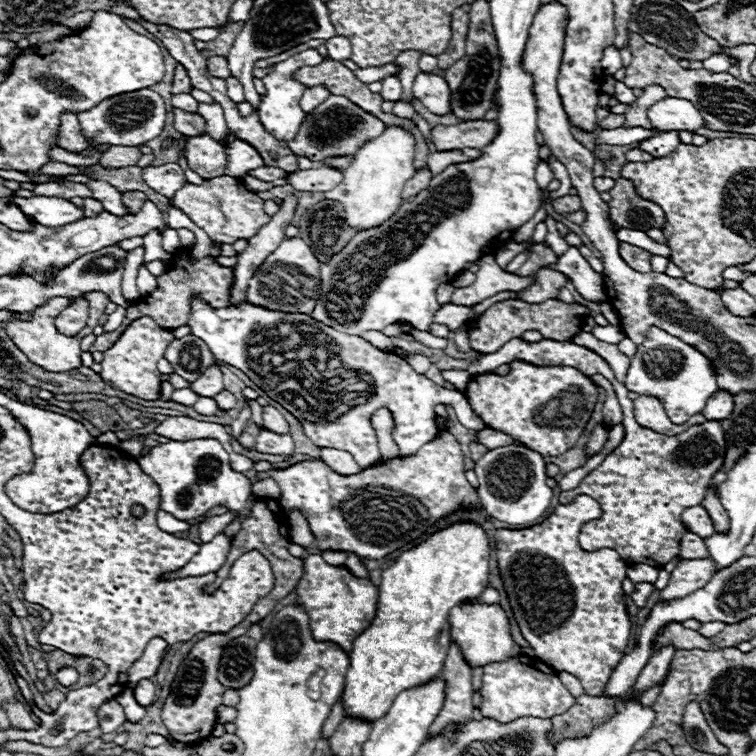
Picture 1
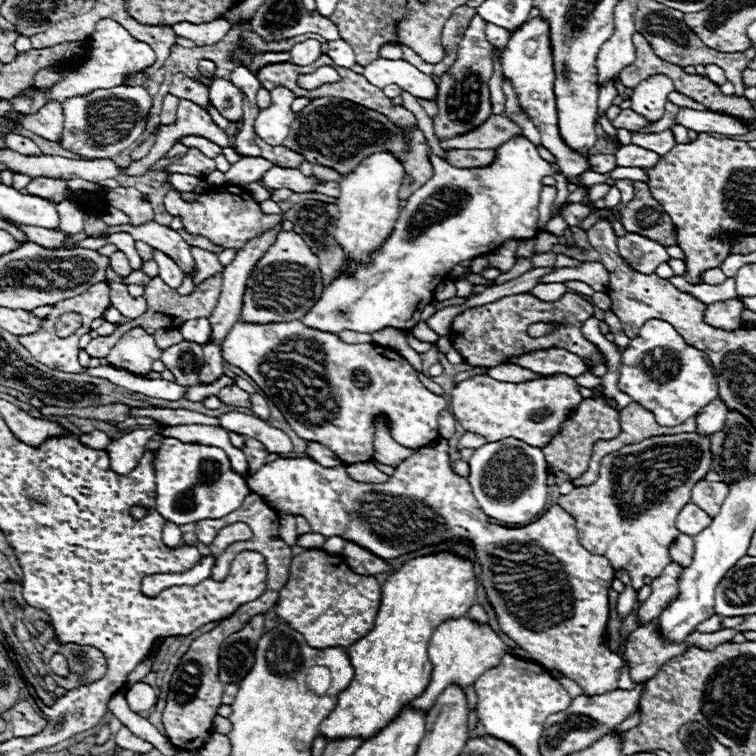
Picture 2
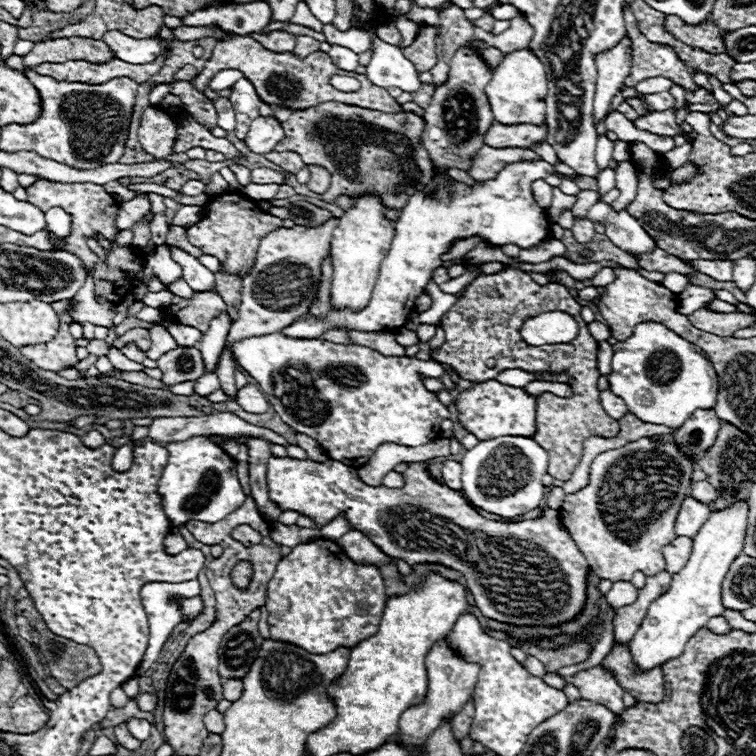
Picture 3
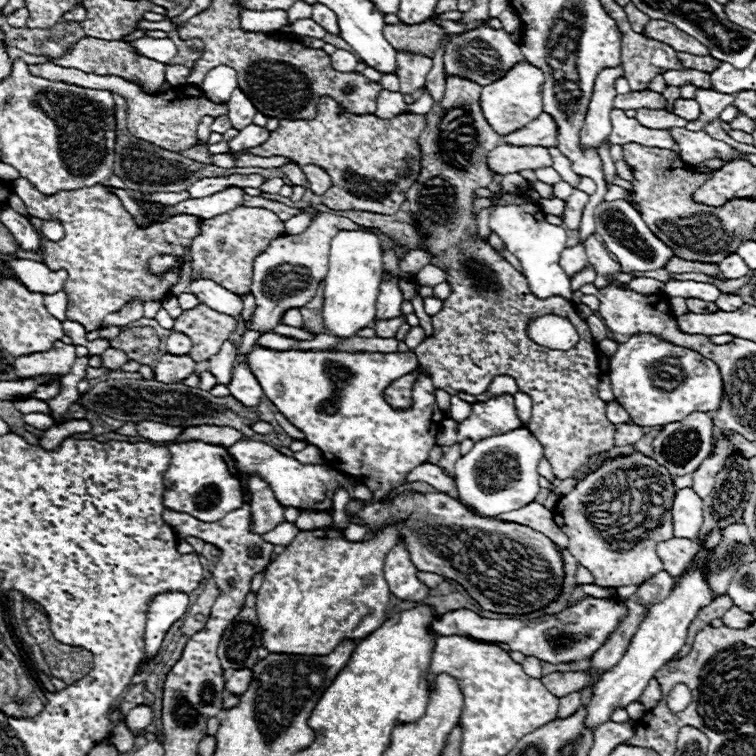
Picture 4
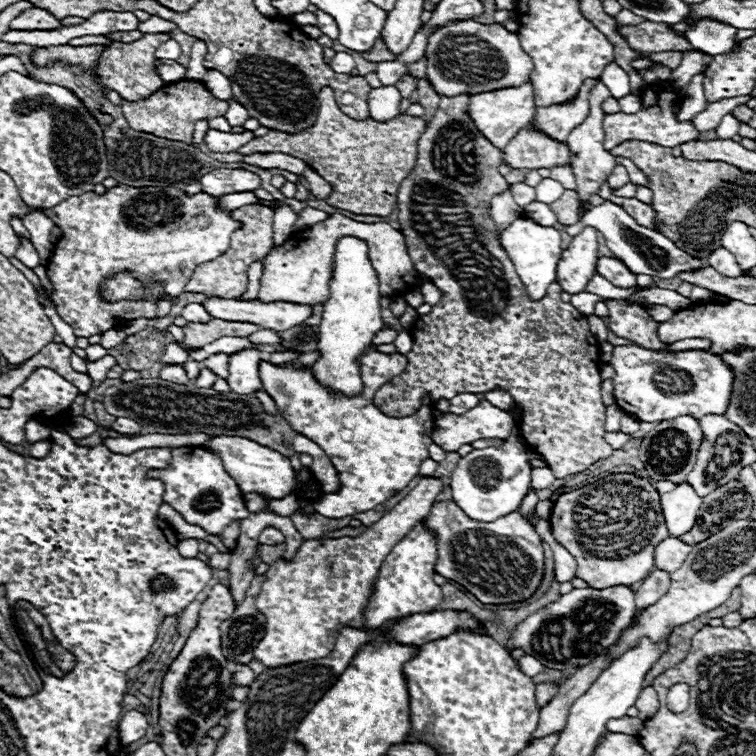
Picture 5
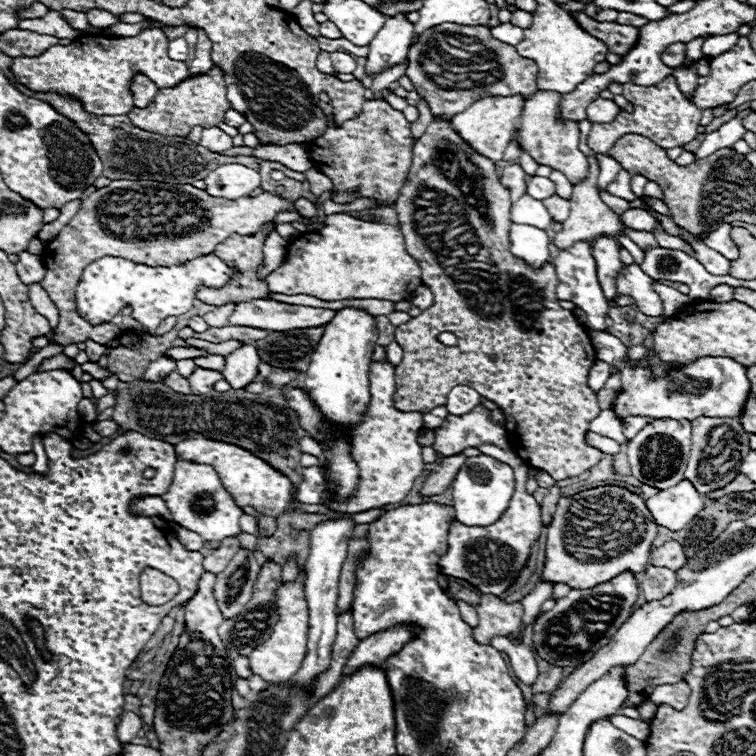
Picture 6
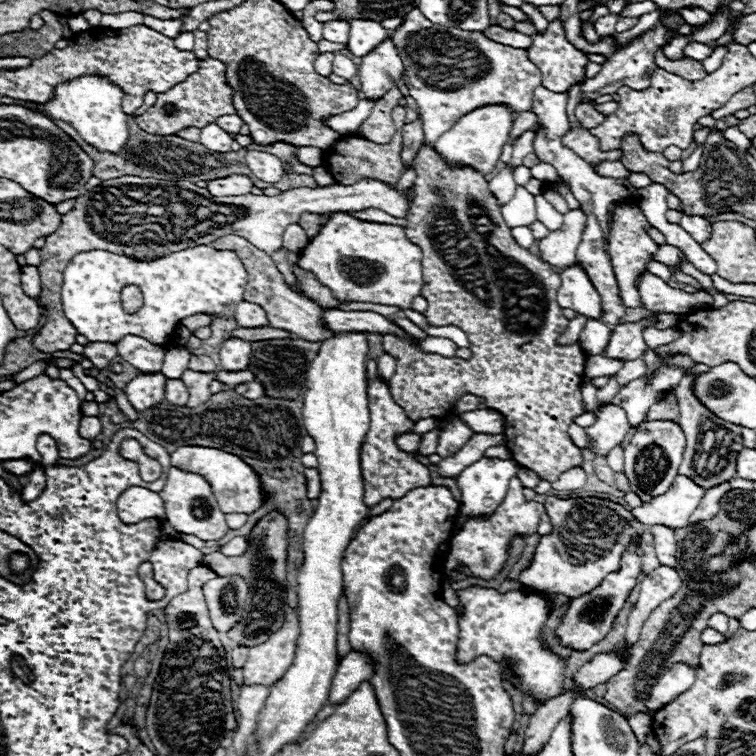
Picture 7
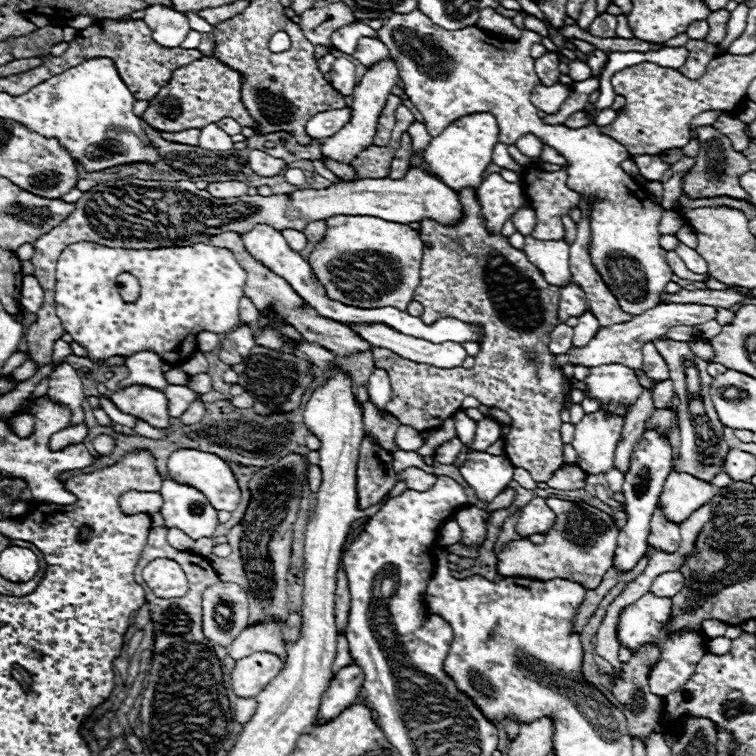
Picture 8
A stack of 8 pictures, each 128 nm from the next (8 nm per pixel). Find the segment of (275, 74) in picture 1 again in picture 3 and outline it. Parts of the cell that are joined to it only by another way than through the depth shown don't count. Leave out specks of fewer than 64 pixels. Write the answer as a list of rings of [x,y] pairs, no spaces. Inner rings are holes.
[[[298,36],[296,38],[296,48],[294,48],[294,54],[306,58],[308,54],[314,54],[320,50],[320,42],[310,38],[310,36]],[[260,116],[250,124],[250,130],[244,138],[244,144],[248,146],[250,152],[264,154],[264,152],[272,150],[282,140],[282,136],[284,136],[284,132],[282,132],[278,120]]]

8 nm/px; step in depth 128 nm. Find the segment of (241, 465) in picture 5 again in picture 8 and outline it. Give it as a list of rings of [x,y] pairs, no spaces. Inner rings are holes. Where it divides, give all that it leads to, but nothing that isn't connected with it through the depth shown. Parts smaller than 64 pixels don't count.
[[[180,448],[168,458],[166,476],[172,478],[174,482],[184,482],[188,486],[196,486],[196,490],[200,490],[208,498],[208,502],[212,502],[212,508],[216,508],[216,510],[232,512],[238,506],[240,490],[238,490],[238,484],[232,476],[232,470],[228,468],[228,464],[224,460],[216,458],[214,454],[190,450],[190,448]]]

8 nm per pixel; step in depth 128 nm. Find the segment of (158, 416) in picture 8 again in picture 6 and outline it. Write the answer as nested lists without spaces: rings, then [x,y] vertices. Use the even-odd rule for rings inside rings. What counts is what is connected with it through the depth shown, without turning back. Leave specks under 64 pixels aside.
[[[160,356],[158,360],[150,362],[146,374],[142,374],[142,380],[146,380],[146,382],[162,382],[174,370],[176,370],[176,362],[170,360],[170,358]]]

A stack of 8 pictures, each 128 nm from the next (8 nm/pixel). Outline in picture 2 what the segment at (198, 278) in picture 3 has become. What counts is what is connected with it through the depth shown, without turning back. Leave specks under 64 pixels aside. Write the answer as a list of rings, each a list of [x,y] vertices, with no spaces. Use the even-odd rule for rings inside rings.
[[[148,222],[138,228],[130,226],[130,224],[106,228],[106,234],[114,234],[114,232],[128,232],[134,240],[142,240],[148,246],[170,256],[184,274],[188,274],[188,272],[196,274],[196,262],[190,254],[190,246],[182,240],[182,236],[176,230],[170,230],[170,228],[160,226],[156,222]]]

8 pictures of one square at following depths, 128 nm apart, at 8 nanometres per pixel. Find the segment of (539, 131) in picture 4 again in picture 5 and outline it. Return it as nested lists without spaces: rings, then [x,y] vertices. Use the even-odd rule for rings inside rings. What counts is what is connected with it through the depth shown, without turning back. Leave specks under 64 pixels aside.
[[[588,78],[584,86],[580,86],[580,96],[576,96],[572,102],[564,102],[558,106],[544,106],[536,110],[534,124],[540,128],[544,134],[548,134],[554,140],[566,142],[568,134],[586,120],[590,112],[590,90],[596,84],[596,80]]]

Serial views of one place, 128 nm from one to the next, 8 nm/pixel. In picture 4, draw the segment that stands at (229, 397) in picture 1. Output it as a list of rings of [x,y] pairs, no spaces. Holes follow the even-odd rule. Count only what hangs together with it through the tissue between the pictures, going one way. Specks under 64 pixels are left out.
[[[320,214],[302,234],[282,234],[268,246],[266,252],[262,252],[254,262],[254,276],[250,292],[256,296],[256,310],[250,320],[250,326],[260,332],[268,332],[274,326],[280,324],[280,314],[284,314],[290,308],[302,308],[306,306],[320,282],[326,278],[328,272],[328,254],[330,254],[330,242],[336,232],[340,230],[364,230],[364,226],[358,226],[356,222],[334,216],[334,214]],[[226,340],[216,356],[212,356],[209,360],[196,364],[196,372],[212,372],[212,374],[218,378],[218,384],[228,386],[228,382],[230,382],[230,378],[232,378],[234,360],[236,360],[236,348],[234,348],[234,344],[232,344],[230,340]]]

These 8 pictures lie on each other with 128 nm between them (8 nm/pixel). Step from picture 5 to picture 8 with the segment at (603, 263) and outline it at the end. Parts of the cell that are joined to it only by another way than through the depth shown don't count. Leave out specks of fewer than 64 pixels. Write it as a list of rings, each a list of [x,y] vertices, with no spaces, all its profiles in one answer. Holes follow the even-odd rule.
[[[680,290],[678,294],[662,294],[662,302],[682,302],[682,304],[710,304],[710,306],[722,306],[732,308],[742,304],[744,300],[754,296],[744,296],[738,290]]]

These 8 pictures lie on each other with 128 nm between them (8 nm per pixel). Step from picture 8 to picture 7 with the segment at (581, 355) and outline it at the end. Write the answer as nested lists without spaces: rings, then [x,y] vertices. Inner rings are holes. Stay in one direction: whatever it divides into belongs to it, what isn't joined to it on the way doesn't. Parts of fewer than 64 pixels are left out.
[[[648,316],[636,322],[624,322],[624,324],[614,326],[610,334],[610,342],[604,348],[602,356],[624,360],[624,362],[640,358],[648,350],[642,334],[646,328],[652,328],[656,322],[658,322],[656,316]]]

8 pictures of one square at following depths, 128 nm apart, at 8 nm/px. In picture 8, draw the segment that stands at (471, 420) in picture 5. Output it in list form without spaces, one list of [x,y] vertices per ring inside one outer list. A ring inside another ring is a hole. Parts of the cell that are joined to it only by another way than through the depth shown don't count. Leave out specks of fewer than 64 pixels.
[[[452,438],[450,442],[446,442],[446,444],[436,448],[434,460],[440,462],[440,464],[454,464],[458,454],[460,454],[460,450],[462,450],[462,442],[458,438]]]

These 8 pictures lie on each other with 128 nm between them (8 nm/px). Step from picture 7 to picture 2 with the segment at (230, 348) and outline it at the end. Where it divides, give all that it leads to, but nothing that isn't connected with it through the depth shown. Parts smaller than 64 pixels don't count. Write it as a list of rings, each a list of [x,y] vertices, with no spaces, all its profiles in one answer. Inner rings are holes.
[[[250,394],[250,402],[252,402],[252,412],[254,412],[258,418],[266,420],[266,418],[270,416],[270,408],[268,408],[268,402],[266,402],[264,396],[260,396],[260,394]]]

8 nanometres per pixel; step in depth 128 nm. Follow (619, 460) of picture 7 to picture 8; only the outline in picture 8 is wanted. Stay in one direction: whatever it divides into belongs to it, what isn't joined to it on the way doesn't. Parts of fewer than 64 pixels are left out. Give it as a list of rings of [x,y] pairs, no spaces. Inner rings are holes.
[[[613,467],[605,474],[605,476],[609,483],[610,488],[614,492],[620,492],[622,490],[624,474],[622,474],[618,469]]]

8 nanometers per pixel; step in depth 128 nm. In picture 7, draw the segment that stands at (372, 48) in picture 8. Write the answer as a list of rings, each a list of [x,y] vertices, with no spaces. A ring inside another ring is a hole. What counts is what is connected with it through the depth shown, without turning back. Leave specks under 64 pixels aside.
[[[348,20],[350,22],[350,40],[348,40],[348,50],[354,56],[364,56],[372,52],[380,42],[388,38],[388,30],[380,26],[380,22],[372,20]]]

